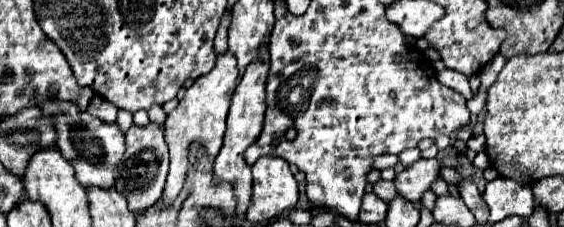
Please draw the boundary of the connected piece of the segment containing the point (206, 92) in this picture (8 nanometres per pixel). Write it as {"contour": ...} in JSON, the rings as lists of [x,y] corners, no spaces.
{"contour":[[[229,53],[217,55],[215,67],[207,75],[201,75],[199,79],[195,79],[195,83],[187,89],[185,97],[179,101],[177,109],[173,109],[167,115],[165,141],[167,141],[167,147],[169,147],[169,153],[171,153],[171,167],[169,167],[167,185],[165,185],[163,199],[161,199],[165,205],[171,203],[183,187],[187,165],[189,165],[187,153],[189,153],[189,145],[193,141],[199,141],[205,147],[205,151],[211,159],[217,157],[217,153],[221,149],[221,143],[223,143],[223,135],[225,135],[225,119],[227,119],[227,111],[229,111],[229,105],[231,105],[233,91],[237,87],[237,77],[239,77],[239,71],[237,71],[235,55],[229,55]]]}

